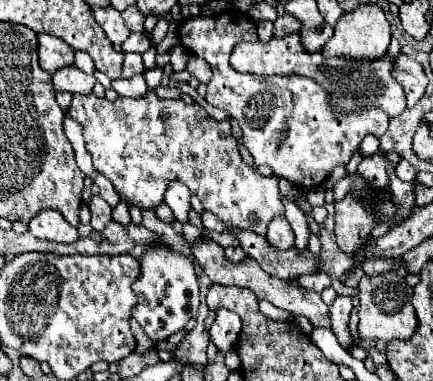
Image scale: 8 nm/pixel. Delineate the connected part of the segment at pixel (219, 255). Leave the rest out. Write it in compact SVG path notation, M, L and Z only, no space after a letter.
M200 241L198 245L192 245L192 253L194 253L194 259L200 263L200 267L204 269L204 273L212 279L212 283L238 285L238 287L252 289L258 299L266 299L266 301L274 303L276 307L290 311L292 315L304 315L304 317L308 317L308 319L312 321L314 327L326 327L326 329L330 329L330 323L328 323L328 311L330 311L330 309L328 309L328 305L322 301L320 293L310 291L310 289L296 289L296 287L288 285L288 281L274 279L274 277L268 275L256 261L252 261L250 257L246 257L246 259L240 261L240 263L230 263L230 261L224 257L224 247L220 247L218 243L204 243L204 241Z

